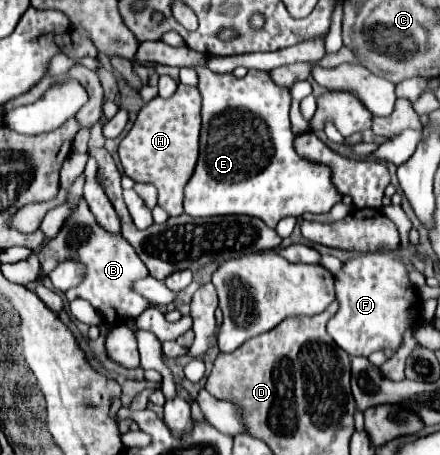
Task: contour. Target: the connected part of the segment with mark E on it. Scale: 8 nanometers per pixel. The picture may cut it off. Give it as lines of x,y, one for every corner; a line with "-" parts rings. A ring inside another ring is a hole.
195,67
199,78
198,90
203,99
203,107
201,107
201,117
203,117
203,127
201,127
201,139
199,139
199,161
195,165
195,175
191,175
187,187
185,187
185,201
183,201
183,209
187,215
193,217
211,217
211,215
251,215
251,217
259,217
263,219
263,223
271,229
275,229
275,225
279,223
279,219
283,217
301,217
303,213
327,213
335,203
341,201
339,191
333,187
331,183
331,169
325,165
317,165
317,163
309,163
305,159
301,159
293,147
293,133
291,133
291,123
289,123
289,107
291,107
291,93
289,87
281,87
277,83
273,83
269,71
255,71
249,69
249,73
243,79
237,79
231,73
219,75
209,71
207,67

